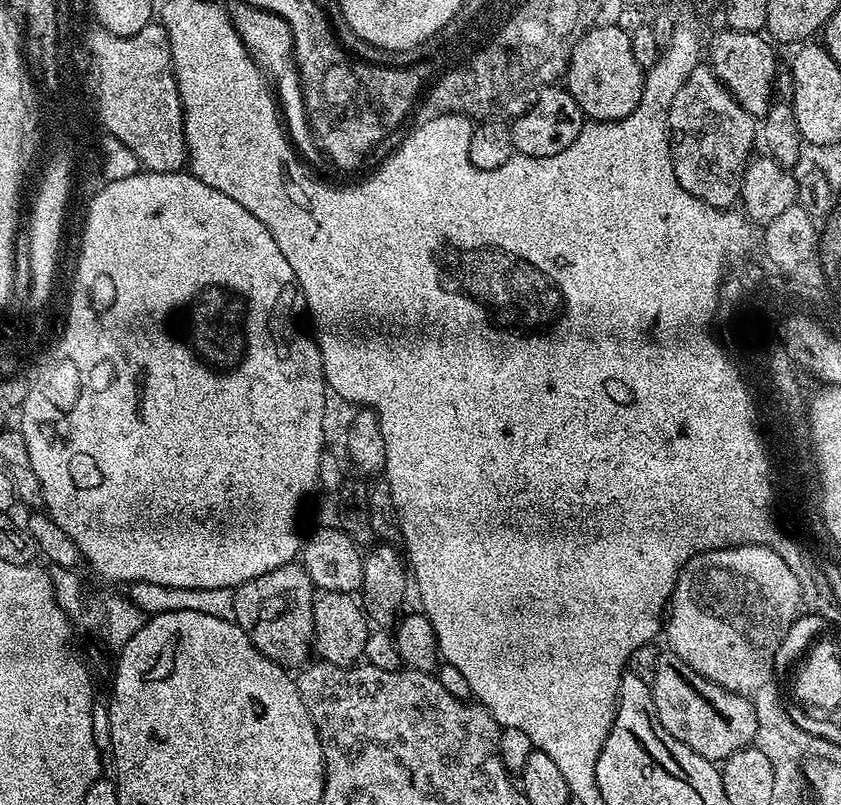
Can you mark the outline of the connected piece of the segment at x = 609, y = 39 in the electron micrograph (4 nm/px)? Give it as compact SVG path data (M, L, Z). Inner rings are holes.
M601 23L592 28L574 46L574 54L568 63L566 87L578 102L580 111L589 121L621 120L638 106L644 93L645 69L634 62L632 37L617 28L615 23Z

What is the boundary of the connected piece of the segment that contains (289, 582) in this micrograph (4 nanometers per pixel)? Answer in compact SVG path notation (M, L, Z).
M293 562L278 566L278 570L270 570L235 589L232 614L235 623L266 658L285 669L296 670L309 663L308 652L310 656L314 648L313 599L314 585L303 563Z

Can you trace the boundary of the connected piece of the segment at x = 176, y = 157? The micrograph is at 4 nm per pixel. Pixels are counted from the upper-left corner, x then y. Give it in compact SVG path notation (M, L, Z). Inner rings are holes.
M163 23L142 26L133 36L97 35L91 40L104 76L104 121L119 142L126 142L150 172L178 172L187 165L184 107L172 69L170 38Z

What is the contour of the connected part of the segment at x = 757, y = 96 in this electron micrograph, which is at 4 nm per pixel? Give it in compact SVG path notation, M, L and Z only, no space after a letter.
M723 29L712 42L709 65L743 109L757 120L763 119L774 103L776 54L773 43L761 33Z

